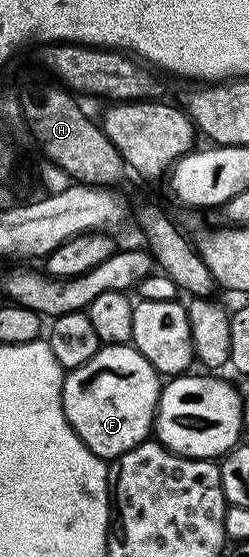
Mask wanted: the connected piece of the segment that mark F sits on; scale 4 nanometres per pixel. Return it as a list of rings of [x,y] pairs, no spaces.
[[[132,343],[106,344],[85,366],[65,372],[61,401],[77,437],[95,455],[113,462],[150,439],[162,387],[162,377]]]

